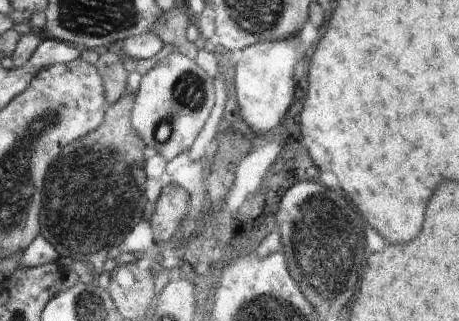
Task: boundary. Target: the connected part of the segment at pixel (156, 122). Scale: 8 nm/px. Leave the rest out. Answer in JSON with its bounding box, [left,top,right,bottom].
[131,49,215,162]

